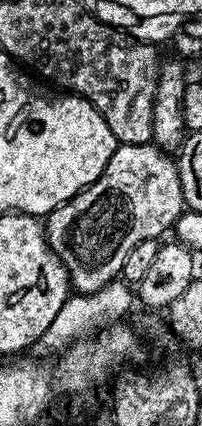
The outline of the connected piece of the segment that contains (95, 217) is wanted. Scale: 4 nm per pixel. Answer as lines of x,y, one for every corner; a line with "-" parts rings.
121,143
102,168
98,181
94,181
85,191
79,191
68,203
56,207
46,217
46,230
50,249
62,261
68,271
68,282
73,292
89,295
102,285
121,278
120,270
126,265
126,257
138,241
160,239
163,231
171,232
178,217
184,212
182,181
177,160
172,159
167,150
155,143
130,145

